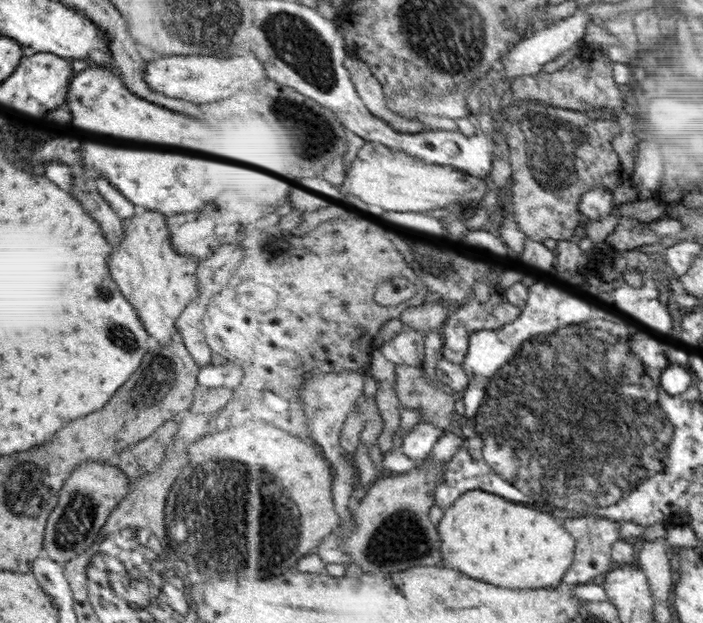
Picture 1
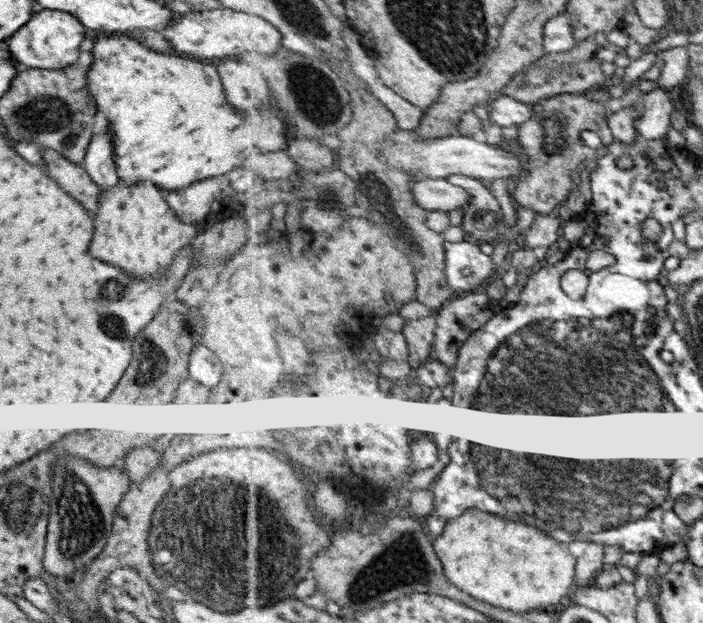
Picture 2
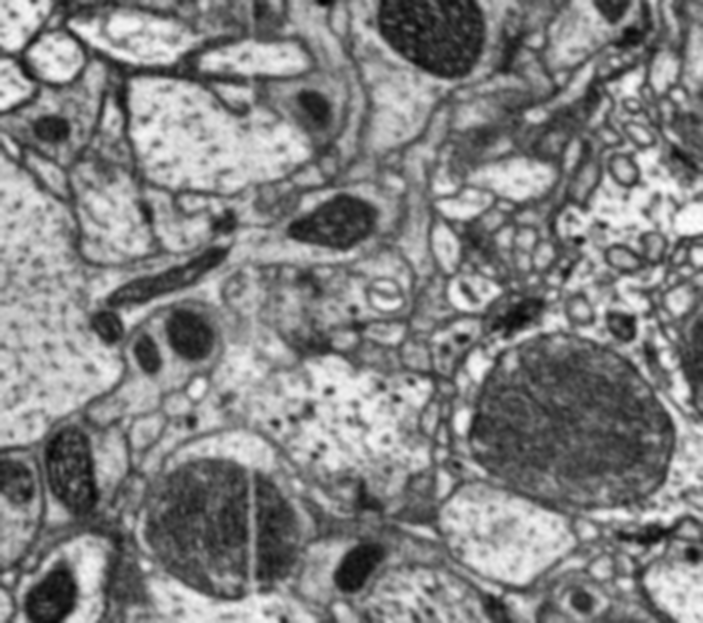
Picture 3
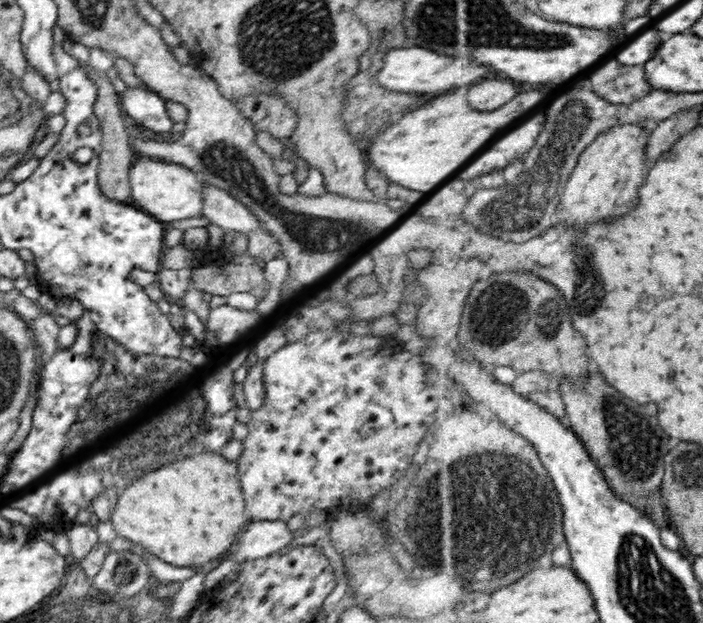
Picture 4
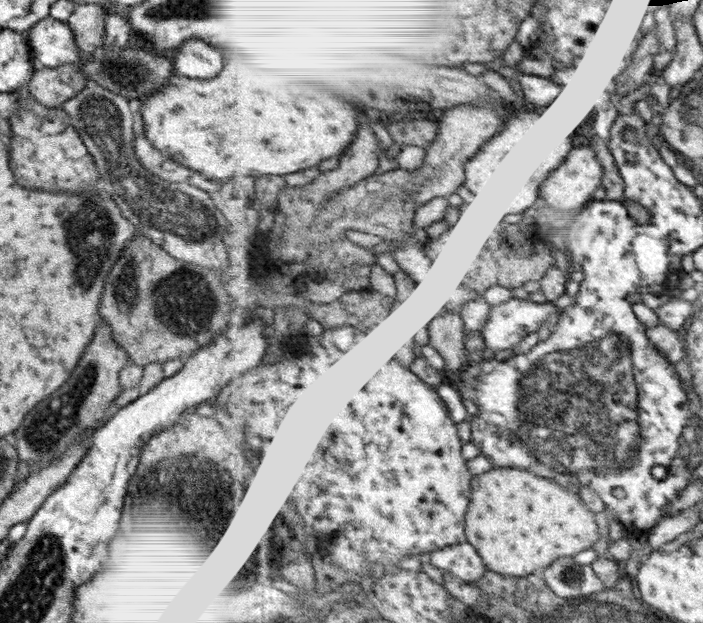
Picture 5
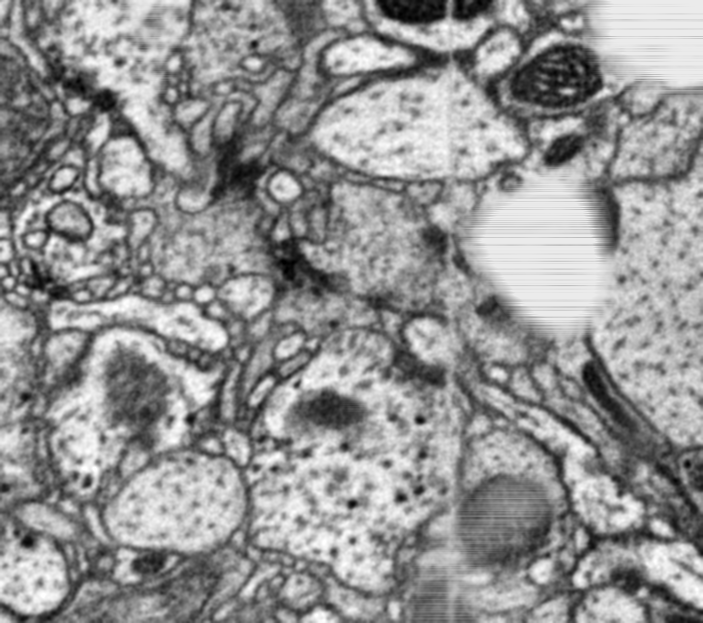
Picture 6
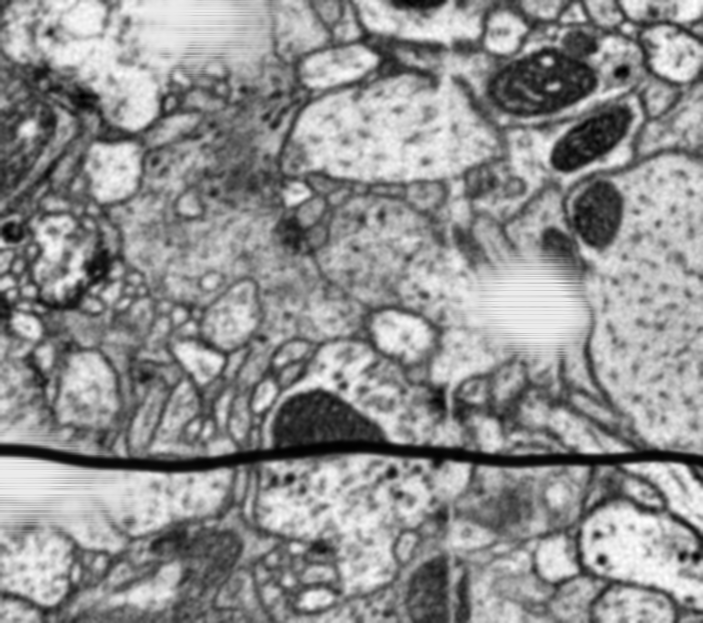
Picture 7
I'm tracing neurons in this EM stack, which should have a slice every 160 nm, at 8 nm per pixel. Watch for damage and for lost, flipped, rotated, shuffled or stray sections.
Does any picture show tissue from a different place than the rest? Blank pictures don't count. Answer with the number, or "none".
none

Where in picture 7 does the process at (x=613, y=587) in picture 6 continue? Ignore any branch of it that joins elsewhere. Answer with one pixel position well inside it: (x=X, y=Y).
(x=631, y=614)

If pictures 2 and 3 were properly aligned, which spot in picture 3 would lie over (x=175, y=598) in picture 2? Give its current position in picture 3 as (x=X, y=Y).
(x=175, y=580)

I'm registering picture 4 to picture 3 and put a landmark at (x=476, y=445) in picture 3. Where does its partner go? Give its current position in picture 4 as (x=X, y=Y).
(x=213, y=427)

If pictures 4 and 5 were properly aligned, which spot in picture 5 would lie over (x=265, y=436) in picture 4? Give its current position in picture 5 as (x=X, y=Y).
(x=437, y=459)

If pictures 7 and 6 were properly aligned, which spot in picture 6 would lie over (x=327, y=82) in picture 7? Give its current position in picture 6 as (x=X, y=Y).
(x=327, y=77)

